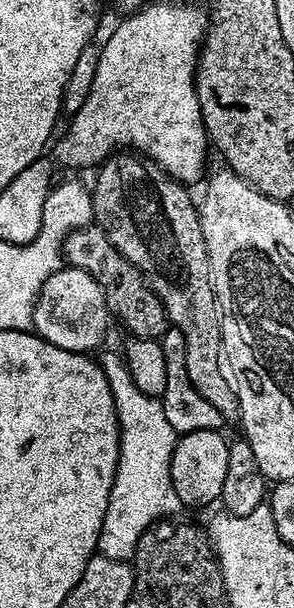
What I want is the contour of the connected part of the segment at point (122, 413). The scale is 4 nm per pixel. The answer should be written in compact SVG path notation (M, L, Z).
M120 352L103 354L99 357L99 364L109 380L111 399L115 399L119 459L111 495L107 499L107 515L103 515L103 527L99 531L97 550L102 556L125 561L132 558L139 539L150 527L162 519L172 518L183 509L171 479L172 453L179 435L171 423L167 423L160 400L139 391Z

